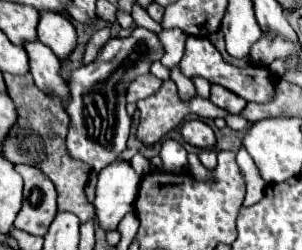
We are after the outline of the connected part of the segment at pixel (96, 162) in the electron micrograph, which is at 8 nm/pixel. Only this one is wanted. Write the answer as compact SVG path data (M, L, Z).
M136 27L128 39L112 37L100 51L92 65L72 71L70 81L70 105L66 113L70 117L66 145L70 157L88 163L96 173L126 149L130 135L130 115L126 113L126 85L136 77L136 63L148 67L152 61L160 61L164 55L158 35L148 29Z

